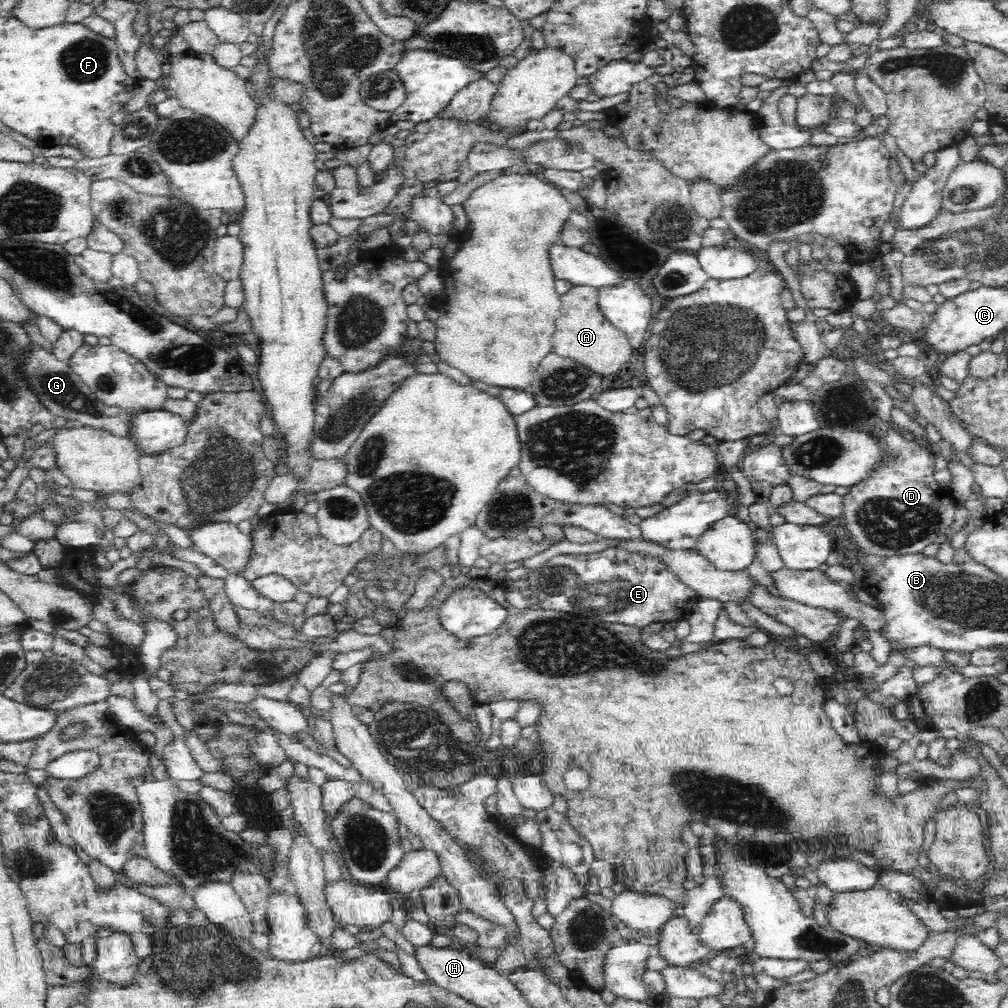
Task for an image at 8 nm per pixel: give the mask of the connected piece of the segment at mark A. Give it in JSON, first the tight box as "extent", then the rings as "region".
{"extent":[553,286,632,376],"region":[[[574,286],[560,297],[560,314],[553,334],[553,351],[581,364],[593,375],[613,376],[626,366],[632,354],[629,340],[601,315],[597,307],[598,290],[592,286]]]}

